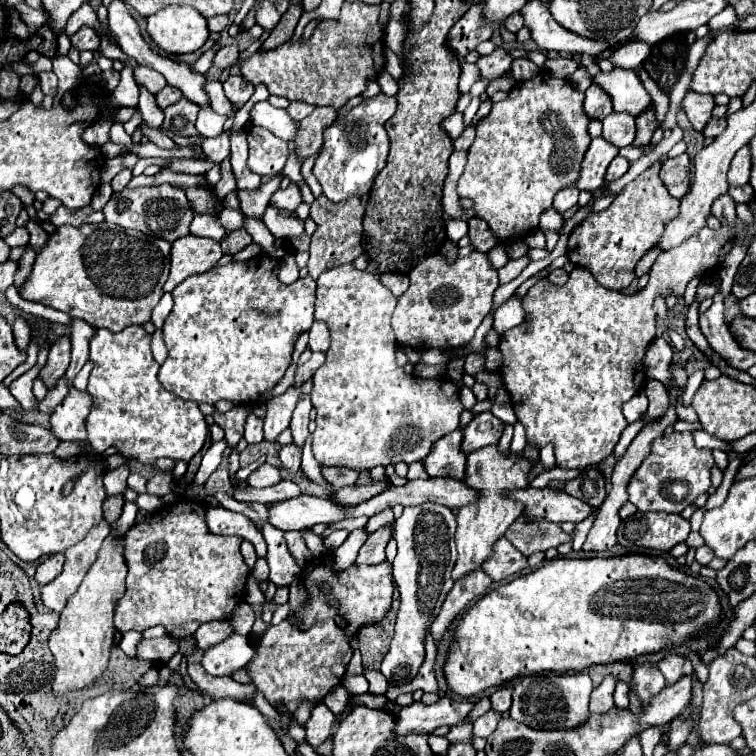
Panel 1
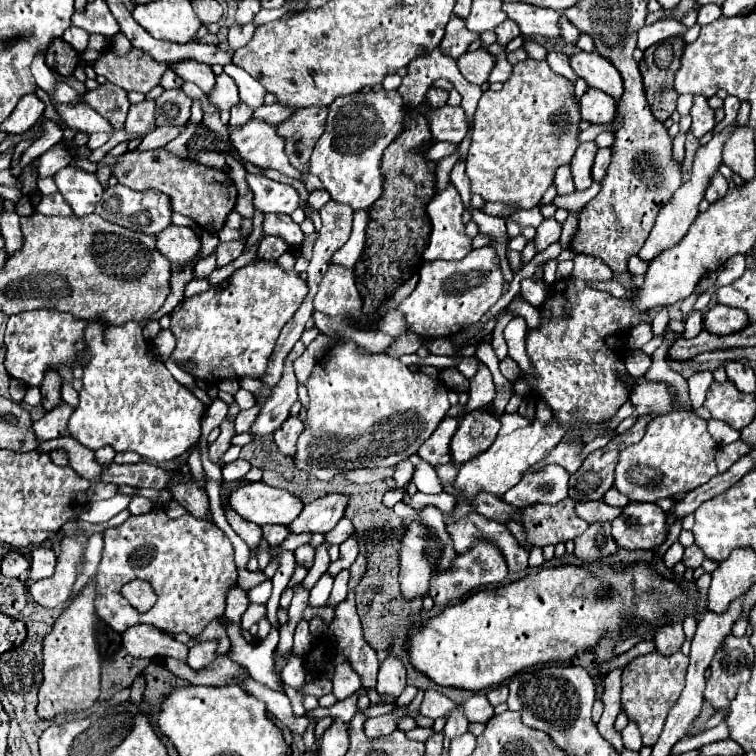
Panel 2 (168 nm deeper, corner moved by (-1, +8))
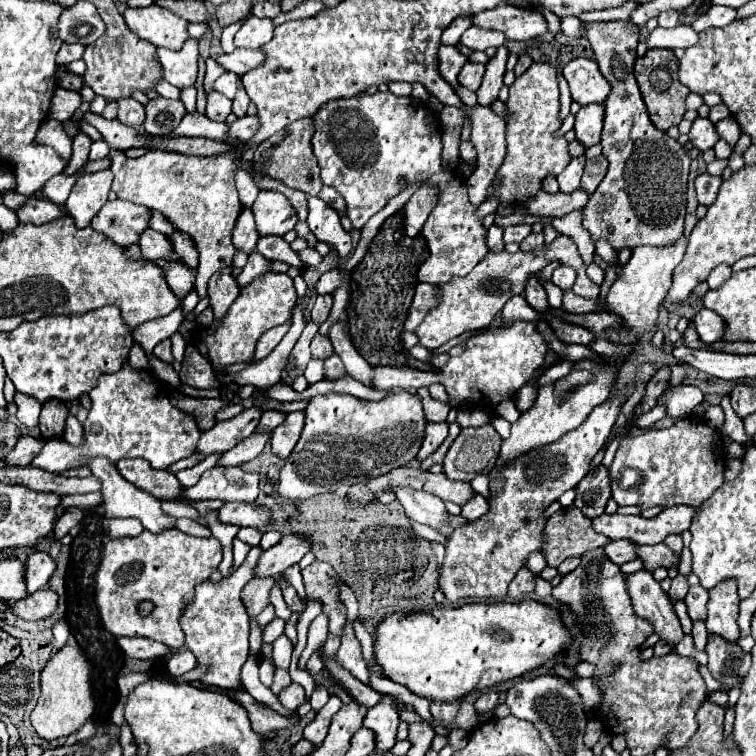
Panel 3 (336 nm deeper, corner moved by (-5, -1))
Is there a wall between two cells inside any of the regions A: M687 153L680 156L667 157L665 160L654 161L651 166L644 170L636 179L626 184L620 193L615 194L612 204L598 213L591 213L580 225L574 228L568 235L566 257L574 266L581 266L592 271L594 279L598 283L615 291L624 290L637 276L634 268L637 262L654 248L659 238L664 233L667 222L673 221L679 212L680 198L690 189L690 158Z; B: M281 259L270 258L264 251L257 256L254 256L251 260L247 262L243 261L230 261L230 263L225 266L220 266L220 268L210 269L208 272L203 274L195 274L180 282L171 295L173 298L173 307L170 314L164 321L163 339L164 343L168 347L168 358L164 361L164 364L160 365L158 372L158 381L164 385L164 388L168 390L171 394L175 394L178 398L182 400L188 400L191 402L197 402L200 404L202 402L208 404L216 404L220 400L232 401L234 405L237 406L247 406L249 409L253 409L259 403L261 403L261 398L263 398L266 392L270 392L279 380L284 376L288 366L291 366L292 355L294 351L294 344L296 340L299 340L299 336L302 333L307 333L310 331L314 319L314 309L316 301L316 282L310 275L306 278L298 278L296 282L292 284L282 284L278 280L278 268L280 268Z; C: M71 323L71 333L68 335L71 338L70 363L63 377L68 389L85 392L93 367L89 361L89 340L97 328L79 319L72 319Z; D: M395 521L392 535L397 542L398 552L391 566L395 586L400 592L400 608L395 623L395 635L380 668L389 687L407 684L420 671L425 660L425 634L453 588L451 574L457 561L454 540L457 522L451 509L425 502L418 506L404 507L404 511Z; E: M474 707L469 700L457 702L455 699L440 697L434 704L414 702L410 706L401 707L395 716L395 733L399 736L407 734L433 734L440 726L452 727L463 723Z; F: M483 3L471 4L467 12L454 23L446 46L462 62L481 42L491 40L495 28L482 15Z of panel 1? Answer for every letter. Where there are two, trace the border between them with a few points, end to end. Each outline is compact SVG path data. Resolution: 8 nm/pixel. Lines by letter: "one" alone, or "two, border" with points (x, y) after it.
A: two, border (662, 160), (658, 172), (659, 178), (668, 191), (679, 199)
B: one
C: two, border (88, 361), (72, 379), (73, 387)
D: one
E: one
F: one

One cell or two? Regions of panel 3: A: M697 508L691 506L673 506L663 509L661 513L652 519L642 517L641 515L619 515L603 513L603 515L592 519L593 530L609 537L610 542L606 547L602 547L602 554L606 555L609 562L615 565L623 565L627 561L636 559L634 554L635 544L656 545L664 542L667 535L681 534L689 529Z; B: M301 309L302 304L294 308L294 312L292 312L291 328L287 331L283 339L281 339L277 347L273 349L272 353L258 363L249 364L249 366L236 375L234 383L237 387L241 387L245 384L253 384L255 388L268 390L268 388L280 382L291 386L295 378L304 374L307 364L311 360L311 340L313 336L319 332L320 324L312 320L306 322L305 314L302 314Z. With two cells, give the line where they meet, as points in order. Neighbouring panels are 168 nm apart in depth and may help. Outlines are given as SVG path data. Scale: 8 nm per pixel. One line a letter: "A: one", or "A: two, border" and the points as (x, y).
A: two, border (610, 540), (626, 538), (636, 543)
B: two, border (306, 322), (280, 372), (280, 381)

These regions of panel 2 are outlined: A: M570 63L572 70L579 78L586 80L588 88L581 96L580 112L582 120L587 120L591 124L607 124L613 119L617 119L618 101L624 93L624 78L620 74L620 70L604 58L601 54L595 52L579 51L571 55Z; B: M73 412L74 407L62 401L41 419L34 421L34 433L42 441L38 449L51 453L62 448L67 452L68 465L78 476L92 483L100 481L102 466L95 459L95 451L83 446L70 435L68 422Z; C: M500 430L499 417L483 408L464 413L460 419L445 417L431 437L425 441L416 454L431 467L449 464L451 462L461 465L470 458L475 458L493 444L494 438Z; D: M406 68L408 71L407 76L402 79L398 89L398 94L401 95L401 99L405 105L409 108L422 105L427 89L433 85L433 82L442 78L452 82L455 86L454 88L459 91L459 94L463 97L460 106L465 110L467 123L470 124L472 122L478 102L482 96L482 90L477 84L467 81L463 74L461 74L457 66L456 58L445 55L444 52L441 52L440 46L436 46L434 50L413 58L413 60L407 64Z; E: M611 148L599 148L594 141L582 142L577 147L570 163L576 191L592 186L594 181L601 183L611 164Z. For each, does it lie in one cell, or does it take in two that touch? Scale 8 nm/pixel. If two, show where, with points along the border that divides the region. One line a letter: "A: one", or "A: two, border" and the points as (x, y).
A: two, border (589, 87), (601, 89), (617, 101)
B: two, border (69, 435), (55, 438), (42, 441)
C: two, border (458, 419), (456, 431), (449, 444), (452, 461)
D: one
E: two, border (599, 148), (591, 168), (591, 175), (594, 180)

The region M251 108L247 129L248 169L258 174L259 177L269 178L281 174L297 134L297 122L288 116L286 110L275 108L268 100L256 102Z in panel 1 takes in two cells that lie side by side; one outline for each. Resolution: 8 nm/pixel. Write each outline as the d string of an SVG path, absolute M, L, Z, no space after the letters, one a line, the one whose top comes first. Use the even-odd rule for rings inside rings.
M256 102L250 110L249 124L270 130L277 138L293 143L297 134L297 122L288 116L286 110L275 108L268 102Z
M248 124L249 145L248 169L259 177L273 177L281 174L290 155L292 144L277 138L264 127Z

